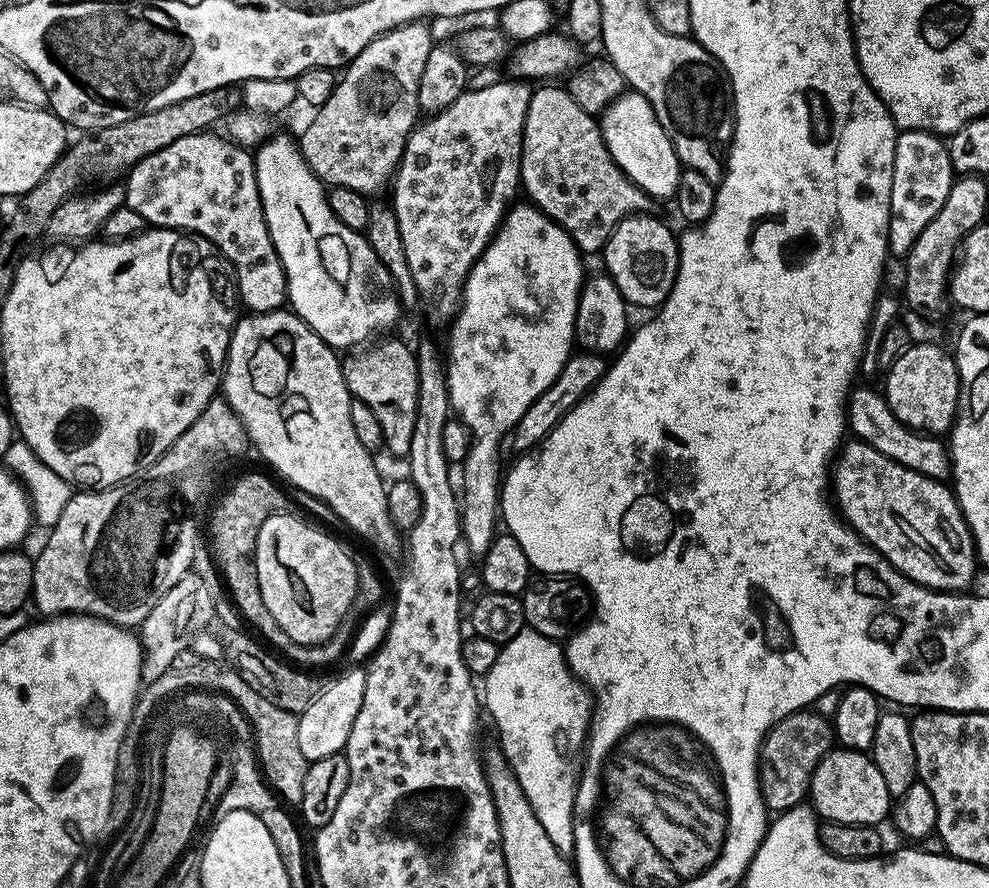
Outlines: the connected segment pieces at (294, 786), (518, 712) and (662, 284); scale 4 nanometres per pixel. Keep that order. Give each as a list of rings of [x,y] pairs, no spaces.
[[[208,662],[203,666],[205,668],[196,676],[197,682],[200,683],[197,685],[207,686],[227,696],[244,713],[244,719],[254,729],[254,736],[256,732],[254,749],[264,780],[281,801],[289,800],[292,806],[299,806],[302,802],[302,785],[306,783],[310,762],[302,754],[302,746],[298,746],[297,713],[282,710],[282,706],[274,706],[270,698],[266,698],[261,692],[254,690],[250,682],[243,680],[235,668],[219,668],[222,666],[216,662]]]
[[[525,626],[510,642],[502,645],[498,654],[498,662],[482,680],[482,704],[492,715],[496,728],[500,731],[498,747],[518,778],[518,786],[522,786],[522,794],[534,806],[534,814],[538,814],[538,822],[542,822],[542,830],[554,846],[564,856],[571,857],[574,849],[574,806],[576,805],[576,785],[578,783],[578,765],[586,747],[586,737],[592,722],[594,701],[591,692],[568,668],[568,659],[564,656],[564,648],[546,634],[538,634],[534,629]]]
[[[637,214],[627,216],[622,223],[610,234],[602,253],[604,259],[603,271],[618,286],[622,298],[629,305],[637,304],[640,308],[659,309],[664,299],[670,294],[670,290],[676,281],[676,271],[680,269],[680,245],[677,233],[671,232],[656,214]]]

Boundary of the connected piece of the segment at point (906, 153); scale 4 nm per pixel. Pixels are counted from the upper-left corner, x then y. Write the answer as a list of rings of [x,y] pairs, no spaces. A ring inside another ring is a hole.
[[[921,128],[901,131],[894,146],[894,178],[888,203],[888,250],[893,257],[907,257],[918,234],[942,210],[954,179],[948,145],[937,133]]]

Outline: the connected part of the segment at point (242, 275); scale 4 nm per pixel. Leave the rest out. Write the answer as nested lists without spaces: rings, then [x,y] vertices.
[[[211,131],[186,134],[170,146],[158,150],[154,154],[144,156],[137,164],[133,164],[127,173],[126,204],[138,214],[142,214],[145,225],[158,228],[178,228],[185,232],[194,232],[205,236],[216,247],[232,266],[236,274],[236,287],[239,299],[249,313],[275,312],[283,309],[288,294],[288,279],[284,273],[282,262],[278,258],[278,250],[274,250],[274,242],[270,238],[270,230],[266,226],[266,218],[260,201],[260,191],[256,181],[256,161],[253,153],[242,148],[232,140],[211,136]]]

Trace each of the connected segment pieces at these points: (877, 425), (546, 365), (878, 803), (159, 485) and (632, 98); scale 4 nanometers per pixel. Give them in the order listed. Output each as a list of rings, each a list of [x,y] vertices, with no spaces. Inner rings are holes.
[[[853,387],[846,401],[846,424],[851,435],[857,440],[865,440],[874,450],[886,454],[894,462],[928,476],[932,480],[947,481],[952,474],[952,462],[943,439],[932,434],[916,432],[907,428],[888,408],[888,402],[879,391],[872,388]]]
[[[517,203],[509,208],[508,215],[504,217],[504,221],[500,223],[500,228],[496,232],[495,238],[486,246],[486,250],[478,258],[478,262],[472,268],[470,274],[464,283],[464,291],[462,299],[458,305],[458,311],[451,321],[452,334],[448,344],[448,360],[446,356],[446,377],[448,386],[448,400],[451,404],[451,411],[468,427],[472,433],[472,445],[464,459],[465,474],[461,484],[459,495],[459,505],[461,509],[460,516],[460,532],[462,538],[469,547],[471,555],[476,558],[483,558],[488,553],[488,547],[492,545],[493,540],[498,535],[498,517],[500,516],[500,485],[502,483],[502,467],[500,468],[500,439],[507,437],[515,428],[516,423],[522,418],[522,414],[526,414],[526,410],[530,410],[530,406],[534,402],[534,398],[538,398],[545,390],[552,385],[554,378],[558,378],[558,374],[562,370],[562,366],[568,361],[568,357],[574,352],[574,337],[576,335],[576,311],[578,310],[578,298],[580,297],[580,289],[584,287],[586,279],[586,271],[584,272],[584,264],[582,253],[577,248],[576,243],[570,238],[570,234],[566,234],[566,230],[562,230],[562,226],[558,226],[550,217],[539,208],[531,203]]]
[[[839,746],[833,747],[822,758],[822,762],[818,762],[810,785],[810,804],[821,821],[880,826],[890,816],[886,781],[878,771],[878,766],[874,766],[871,755]]]
[[[213,398],[198,414],[198,418],[190,425],[187,430],[171,444],[163,454],[152,464],[147,465],[143,470],[136,473],[121,484],[114,484],[110,488],[99,490],[80,490],[77,491],[66,503],[66,508],[58,517],[56,525],[52,526],[47,533],[48,541],[44,544],[44,549],[40,553],[35,553],[32,569],[34,578],[32,579],[32,599],[31,603],[36,604],[40,611],[39,615],[44,618],[53,616],[67,616],[75,614],[77,616],[97,616],[100,620],[108,620],[112,624],[119,624],[120,627],[129,630],[140,626],[143,620],[154,609],[155,604],[179,579],[188,574],[193,567],[192,559],[196,556],[196,543],[200,540],[200,519],[205,519],[210,505],[213,503],[214,495],[212,491],[216,488],[216,471],[227,466],[231,460],[236,460],[244,452],[244,447],[249,447],[248,431],[244,428],[244,423],[234,414],[234,410],[223,398]]]
[[[625,90],[599,117],[600,133],[612,155],[613,162],[625,172],[634,183],[657,201],[675,197],[678,178],[682,171],[680,159],[672,145],[672,139],[662,130],[650,102],[642,94]]]

